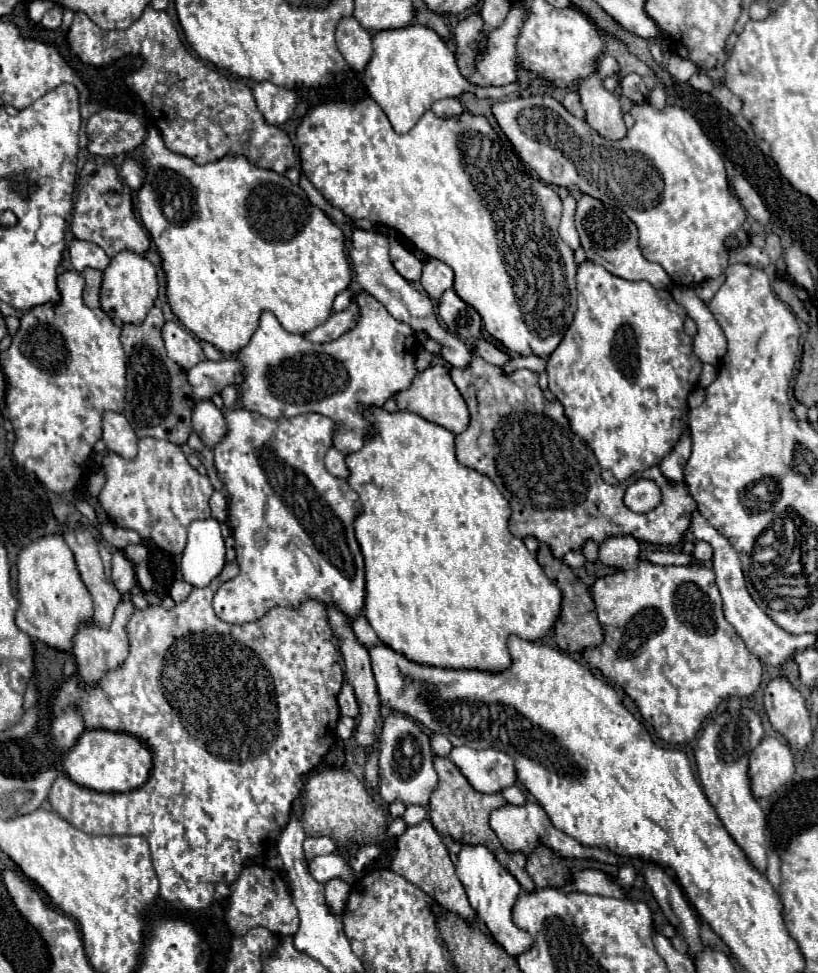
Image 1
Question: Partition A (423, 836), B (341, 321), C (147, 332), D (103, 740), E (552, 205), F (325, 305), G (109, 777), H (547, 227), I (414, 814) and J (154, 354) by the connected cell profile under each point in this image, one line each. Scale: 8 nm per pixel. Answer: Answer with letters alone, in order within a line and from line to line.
A
B
C J
D G
E H
F
I

